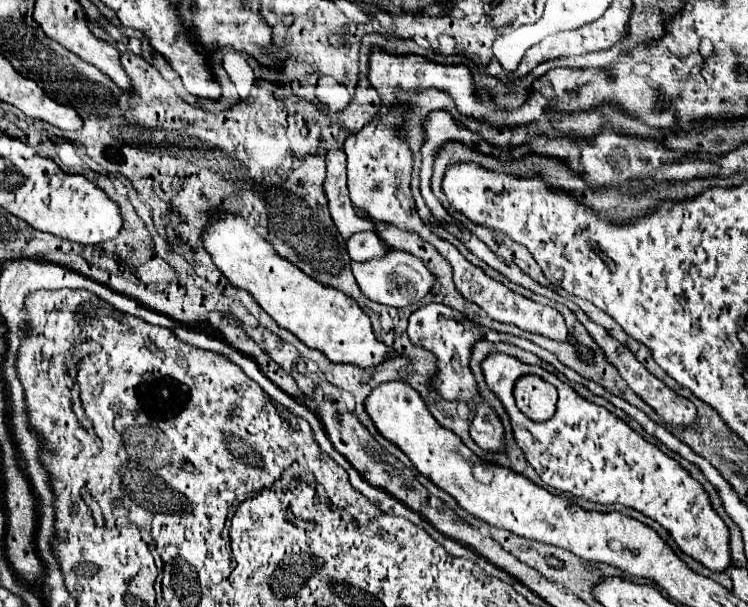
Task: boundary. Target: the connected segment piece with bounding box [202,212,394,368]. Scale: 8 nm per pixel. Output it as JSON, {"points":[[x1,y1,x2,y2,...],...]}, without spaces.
{"points":[[220,212,220,218,204,230,202,242,212,256,212,262,234,286,250,292,278,326,290,330,308,348,324,352,328,360,366,368,380,364,386,354,394,354,388,346,374,338,370,318,360,310,356,300,340,290,322,286,314,278,306,276,298,266,278,256,272,244,256,234,254,228,240,216]]}

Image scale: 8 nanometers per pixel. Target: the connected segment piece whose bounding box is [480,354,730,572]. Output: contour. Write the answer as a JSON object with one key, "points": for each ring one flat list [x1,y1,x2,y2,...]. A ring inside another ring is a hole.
{"points":[[488,354,480,362,486,386,500,398,506,414,510,414,512,432,518,448,528,464,538,472,544,484,576,494,598,504,622,504,642,512,664,526,678,548,704,564,710,570,722,572,728,568,728,528,712,510,702,486,692,480,684,468,668,458,654,444,646,442,626,422,610,414,606,408,596,406,574,392,572,386,560,382,552,372,520,362,508,354],[522,374,538,374,558,390,556,414,538,424,526,416,508,412,514,406,512,386]]}

